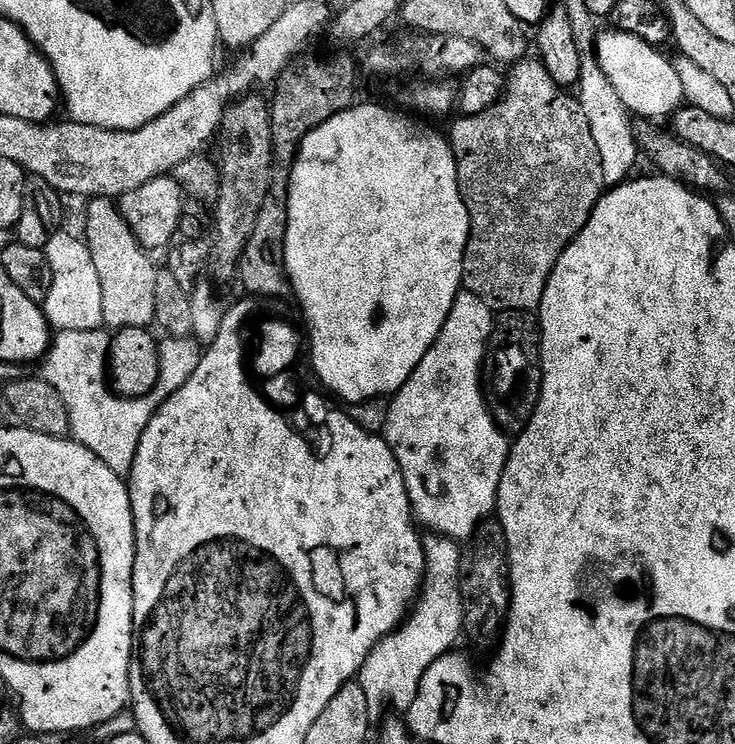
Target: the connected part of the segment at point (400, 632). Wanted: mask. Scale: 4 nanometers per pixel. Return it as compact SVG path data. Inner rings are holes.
M432 534L424 540L424 583L420 595L408 619L377 642L358 673L358 683L366 694L372 721L379 721L391 704L407 710L418 694L426 670L434 666L438 658L449 655L455 649L452 647L456 639L465 631L460 548L461 545L448 536Z

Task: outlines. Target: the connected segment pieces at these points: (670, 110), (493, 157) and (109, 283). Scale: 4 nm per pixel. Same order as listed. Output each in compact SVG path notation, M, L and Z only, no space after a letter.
M601 31L596 37L595 56L629 113L636 118L671 117L685 103L682 78L678 78L675 63L667 60L659 47L642 42L634 34L607 31Z
M532 56L524 57L524 59L518 60L511 65L506 76L506 95L501 99L500 103L492 108L487 108L482 114L460 116L457 121L457 124L452 128L450 143L456 169L458 170L458 186L462 194L462 202L466 206L468 217L470 218L470 234L468 235L468 245L464 251L464 261L462 262L462 270L464 271L463 291L470 294L478 294L478 298L482 298L482 302L486 302L488 307L497 313L531 313L533 310L539 309L548 280L552 277L552 271L558 262L558 258L566 250L566 246L576 234L585 228L590 214L593 213L594 206L597 205L597 202L600 201L607 189L604 182L602 162L600 161L600 151L598 151L592 135L590 123L579 99L560 89L554 80L550 78L550 74L545 70L544 64L538 58Z
M97 196L89 199L88 217L84 220L82 239L88 245L90 258L98 269L102 282L102 314L109 329L146 328L156 322L154 306L154 278L158 271L152 265L149 253L134 238L126 218L122 218L120 205L115 199Z

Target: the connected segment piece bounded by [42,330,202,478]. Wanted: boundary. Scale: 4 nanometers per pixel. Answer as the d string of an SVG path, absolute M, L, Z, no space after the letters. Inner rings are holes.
M70 330L56 332L54 339L43 357L44 372L42 378L58 394L68 411L68 430L71 439L77 440L86 450L98 454L114 474L125 478L132 472L134 454L138 454L138 442L146 434L146 426L156 417L156 412L175 392L182 390L202 355L202 345L192 336L169 336L159 341L160 373L154 390L148 396L139 396L136 400L126 400L112 391L106 379L108 345L110 336L107 331L83 332ZM174 374L174 376L163 376Z

